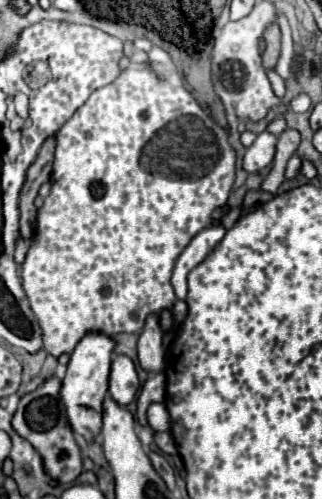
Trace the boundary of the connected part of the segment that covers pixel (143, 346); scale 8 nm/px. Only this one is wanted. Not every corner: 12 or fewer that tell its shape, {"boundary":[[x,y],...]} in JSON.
{"boundary":[[158,314],[146,318],[138,338],[138,362],[162,372],[164,346]]}

